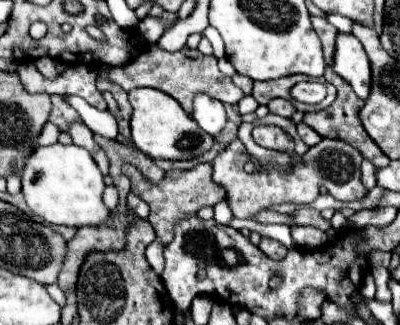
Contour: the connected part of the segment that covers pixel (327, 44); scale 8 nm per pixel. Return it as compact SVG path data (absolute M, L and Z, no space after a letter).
M311 17L313 21L313 29L317 31L321 43L323 43L323 55L325 55L325 63L331 65L333 63L333 53L335 53L335 41L337 41L337 29L321 17Z

